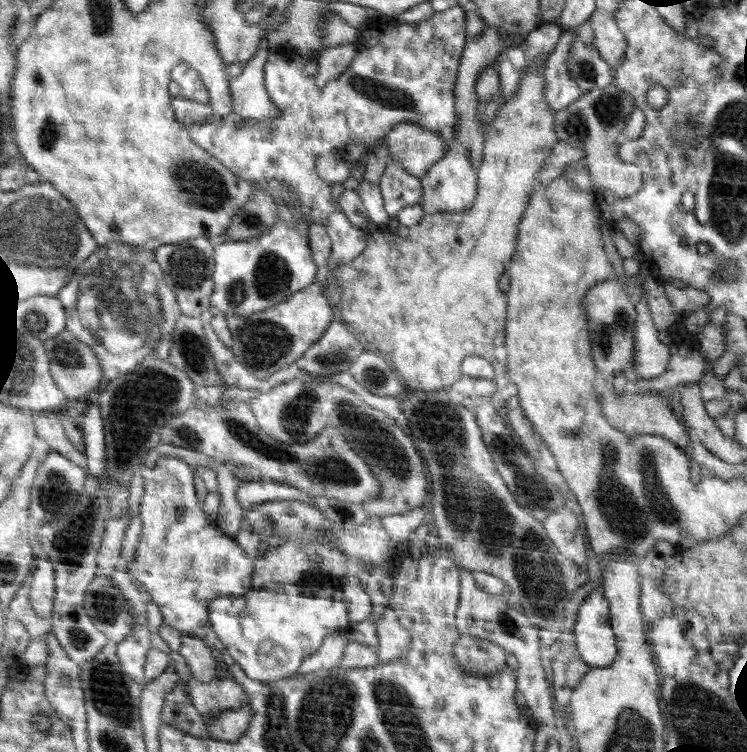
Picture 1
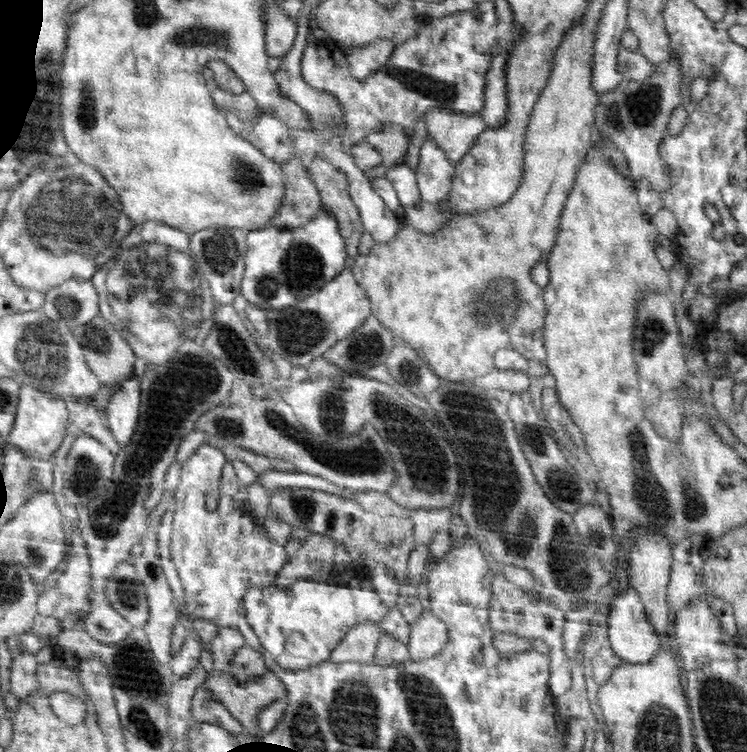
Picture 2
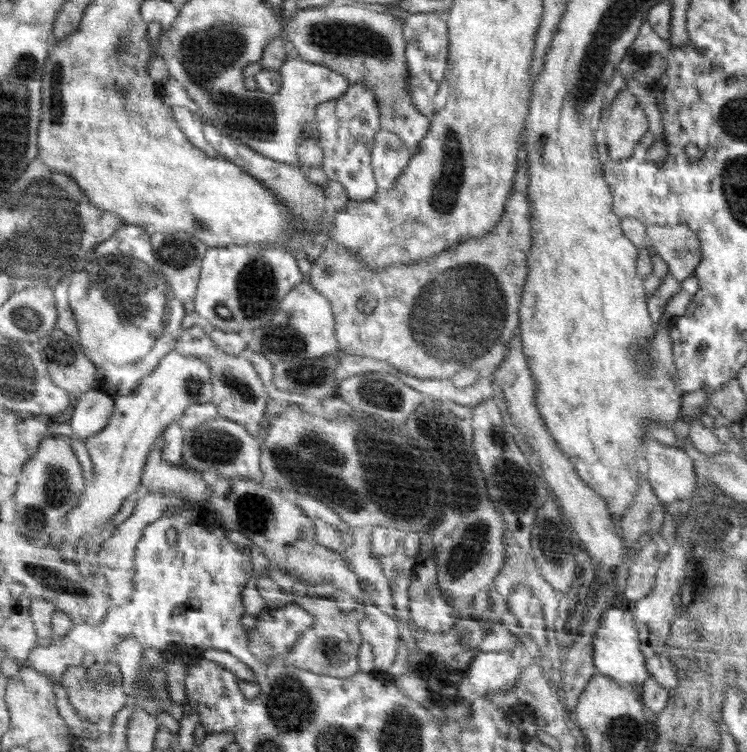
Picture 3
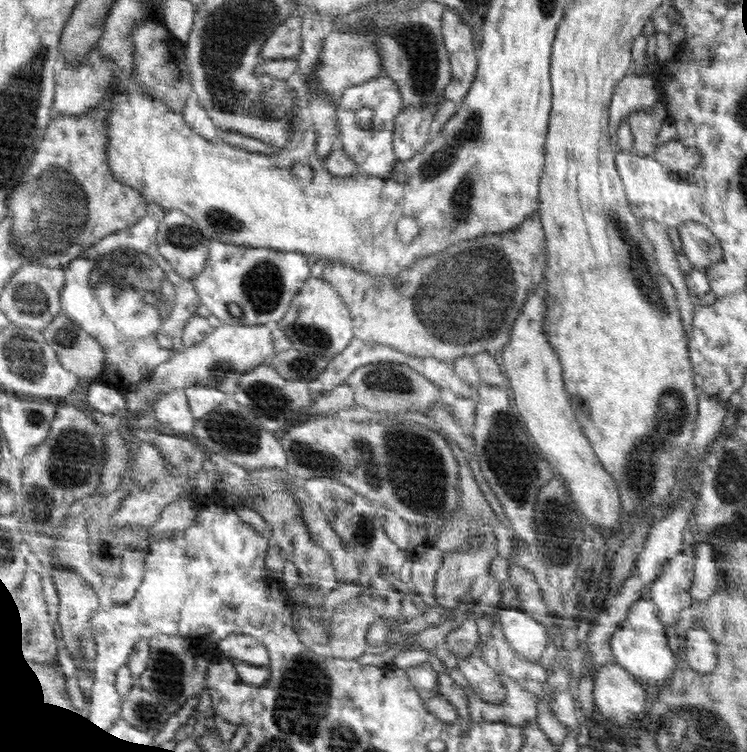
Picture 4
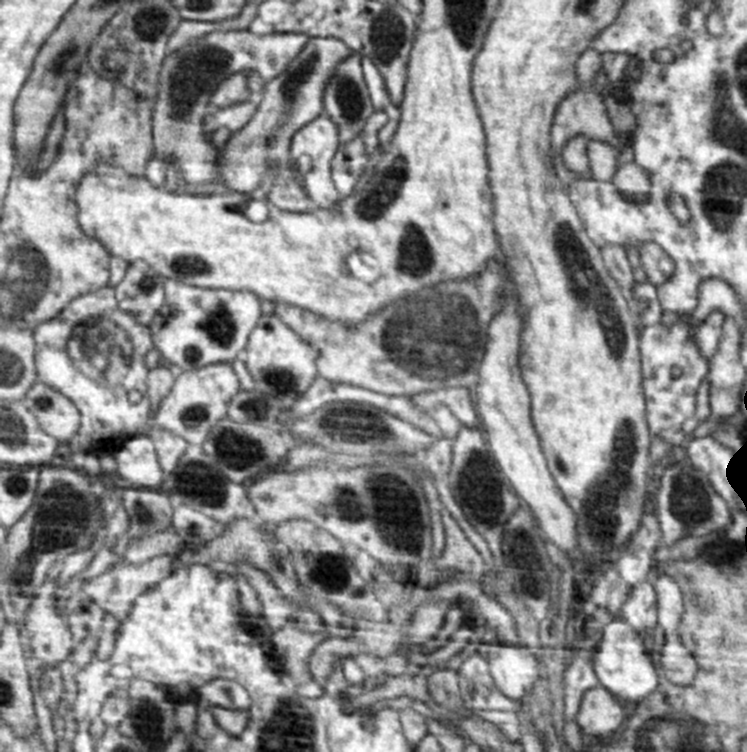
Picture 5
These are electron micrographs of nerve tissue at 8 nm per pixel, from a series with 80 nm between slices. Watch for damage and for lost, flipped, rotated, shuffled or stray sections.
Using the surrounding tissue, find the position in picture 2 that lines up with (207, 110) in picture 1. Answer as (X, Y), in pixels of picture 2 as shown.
(245, 98)

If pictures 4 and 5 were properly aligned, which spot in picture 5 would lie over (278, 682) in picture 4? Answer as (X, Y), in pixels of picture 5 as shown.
(259, 723)

